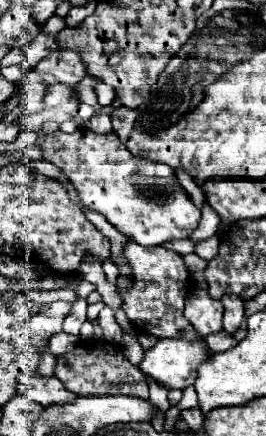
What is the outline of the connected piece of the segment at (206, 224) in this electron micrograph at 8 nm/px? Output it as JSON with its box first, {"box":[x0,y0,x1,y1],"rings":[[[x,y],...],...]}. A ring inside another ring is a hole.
{"box":[192,201,220,241],"rings":[[[204,201],[204,207],[202,207],[202,221],[200,221],[200,227],[194,231],[192,239],[194,241],[204,241],[208,237],[212,237],[218,229],[218,223],[220,223],[220,217],[218,213]]]}

